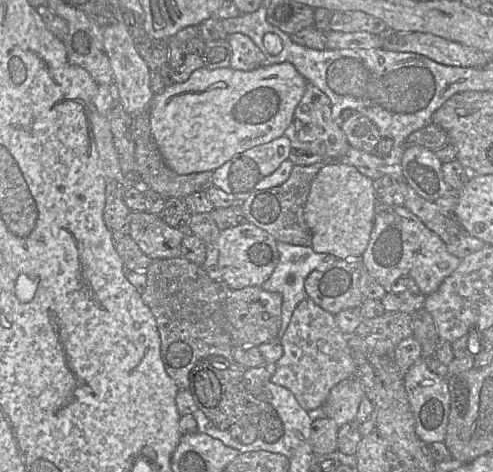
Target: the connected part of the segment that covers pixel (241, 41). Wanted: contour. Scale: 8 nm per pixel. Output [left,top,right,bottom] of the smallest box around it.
[227,33,265,71]

